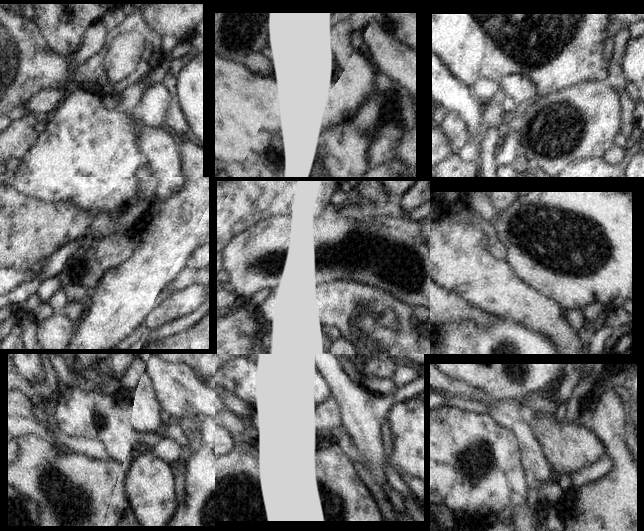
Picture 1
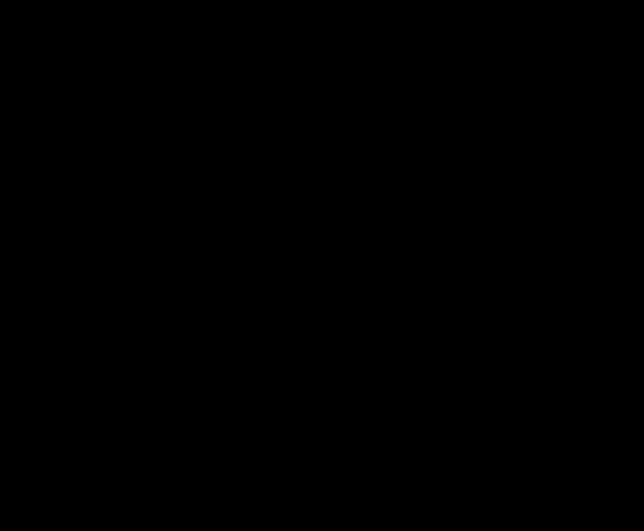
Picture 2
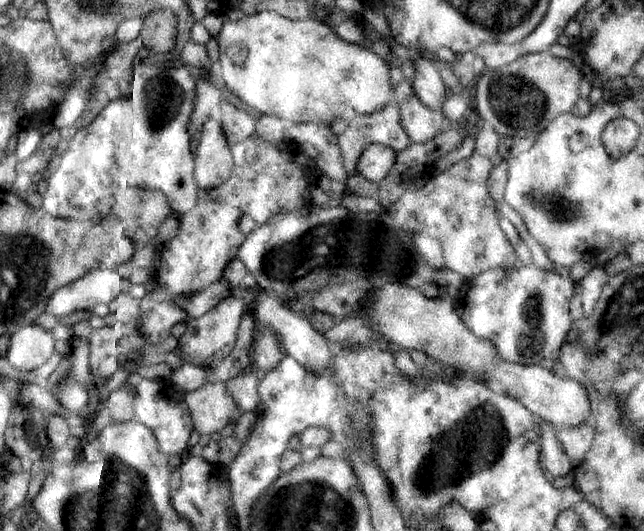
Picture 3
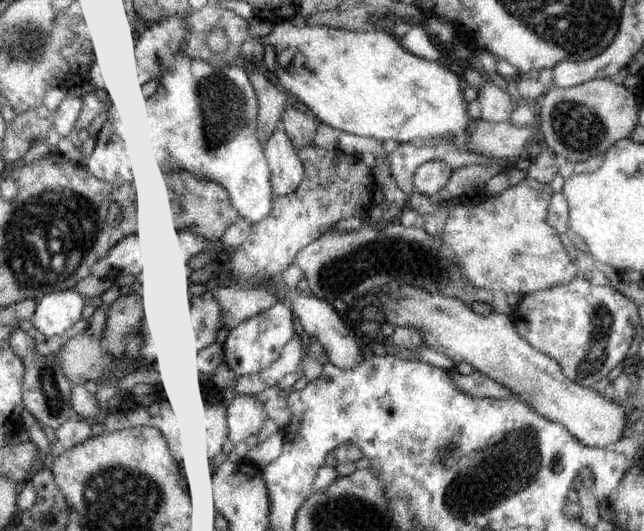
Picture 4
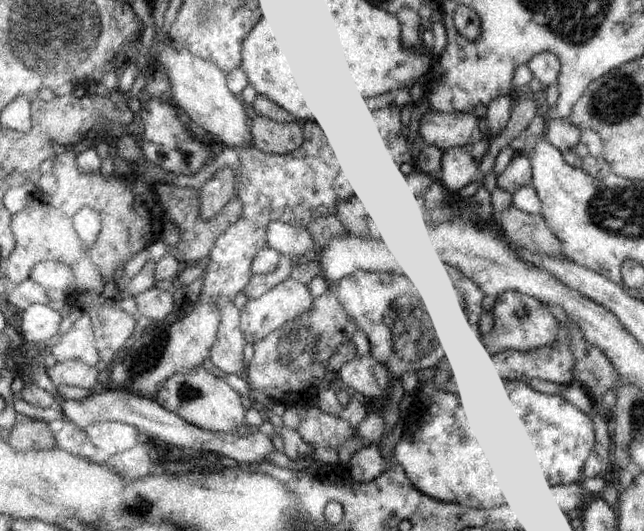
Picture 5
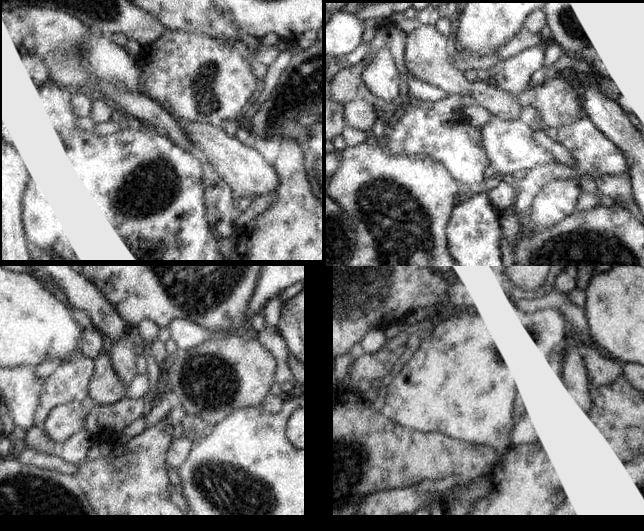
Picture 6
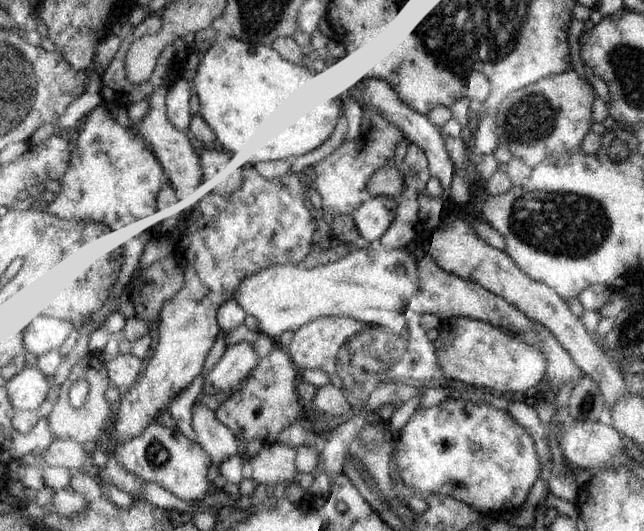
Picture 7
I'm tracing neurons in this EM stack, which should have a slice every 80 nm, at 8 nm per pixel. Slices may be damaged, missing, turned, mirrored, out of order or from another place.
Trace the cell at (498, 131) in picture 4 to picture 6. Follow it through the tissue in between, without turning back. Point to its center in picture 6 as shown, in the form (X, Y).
(107, 387)

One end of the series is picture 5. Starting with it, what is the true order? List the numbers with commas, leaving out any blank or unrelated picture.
5, 7, 1, 6, 3, 4

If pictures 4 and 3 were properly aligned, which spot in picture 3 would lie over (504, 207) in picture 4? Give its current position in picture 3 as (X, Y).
(447, 188)

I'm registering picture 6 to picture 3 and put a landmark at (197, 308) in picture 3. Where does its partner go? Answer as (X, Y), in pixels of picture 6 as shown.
(498, 53)

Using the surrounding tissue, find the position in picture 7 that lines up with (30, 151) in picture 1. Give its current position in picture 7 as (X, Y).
(60, 170)

